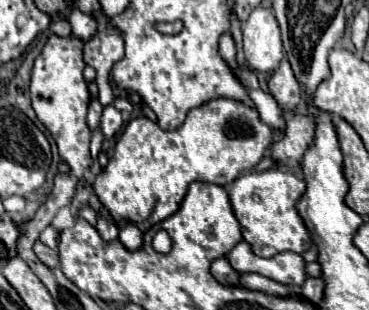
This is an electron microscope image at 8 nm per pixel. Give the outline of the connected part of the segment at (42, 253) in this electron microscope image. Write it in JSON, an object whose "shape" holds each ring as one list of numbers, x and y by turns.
{"shape":[[36,241,36,243,34,243,34,253,36,253,36,257,38,257,46,267,56,267,56,265,58,265,58,253,56,253,56,249,50,249,50,247,42,245,40,241]]}

